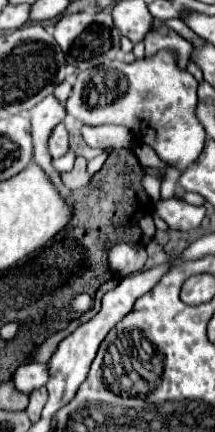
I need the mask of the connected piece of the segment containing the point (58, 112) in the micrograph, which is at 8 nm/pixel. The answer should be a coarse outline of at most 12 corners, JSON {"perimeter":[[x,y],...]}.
{"perimeter":[[55,95],[31,109],[35,161],[51,175],[63,183],[51,167],[45,139],[65,119],[67,111]]}

